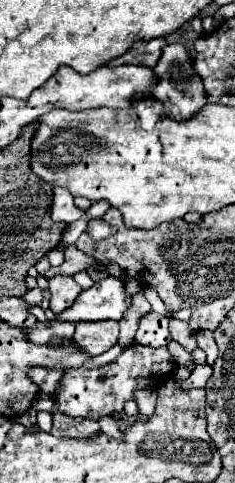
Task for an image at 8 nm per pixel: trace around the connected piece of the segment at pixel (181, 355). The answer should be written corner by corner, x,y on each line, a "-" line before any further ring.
171,340
167,348
172,355
173,360
178,362
179,365
188,366
188,364
192,363
190,360
190,353
188,353
180,344
176,341

